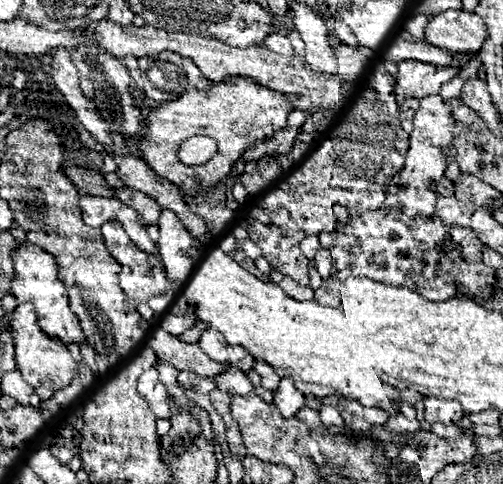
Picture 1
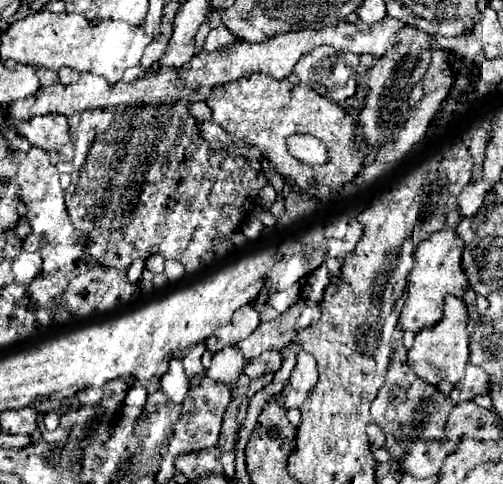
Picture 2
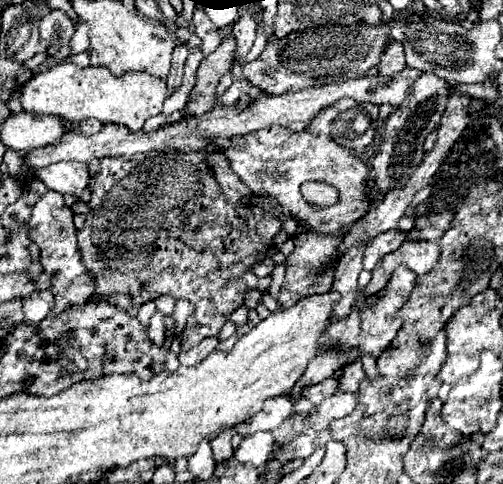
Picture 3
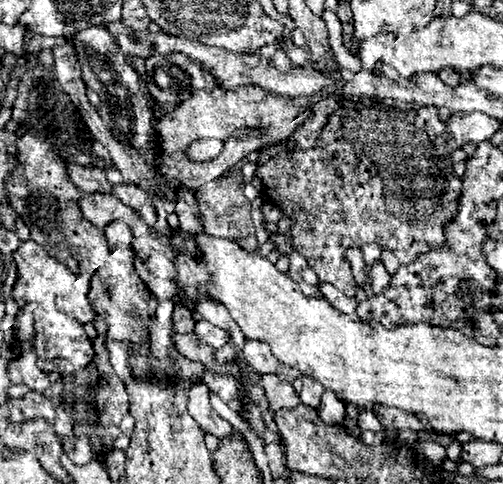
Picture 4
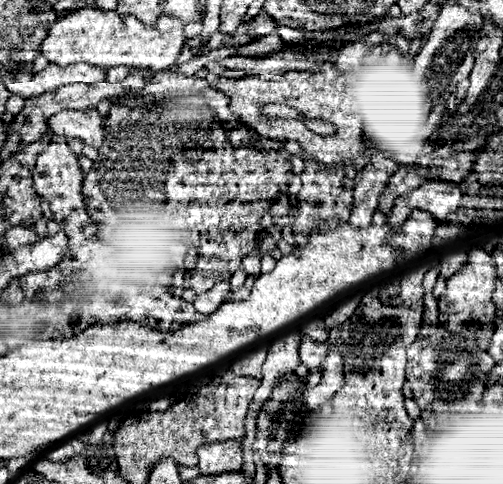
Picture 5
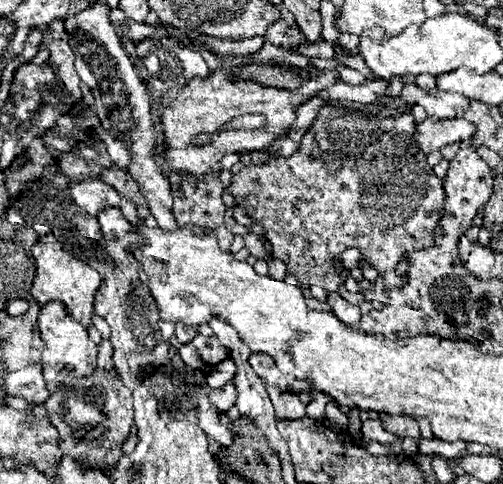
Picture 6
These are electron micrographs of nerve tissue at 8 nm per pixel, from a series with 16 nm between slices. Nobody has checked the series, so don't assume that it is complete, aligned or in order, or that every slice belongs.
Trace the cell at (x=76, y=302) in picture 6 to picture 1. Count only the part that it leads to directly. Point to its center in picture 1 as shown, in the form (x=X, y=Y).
(x=37, y=280)

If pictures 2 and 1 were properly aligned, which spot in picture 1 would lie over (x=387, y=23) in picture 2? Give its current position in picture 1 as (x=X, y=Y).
(x=108, y=24)

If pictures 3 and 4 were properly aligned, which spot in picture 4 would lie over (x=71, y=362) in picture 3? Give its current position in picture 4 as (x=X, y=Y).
(x=464, y=311)

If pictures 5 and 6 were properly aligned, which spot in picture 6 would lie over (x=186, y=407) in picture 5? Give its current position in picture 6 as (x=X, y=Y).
(x=349, y=452)

